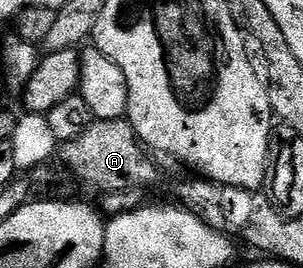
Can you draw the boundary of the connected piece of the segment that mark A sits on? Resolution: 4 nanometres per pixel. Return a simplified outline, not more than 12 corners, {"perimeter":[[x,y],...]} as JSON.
{"perimeter":[[94,120],[59,158],[102,194],[145,191],[157,165],[128,120]]}

